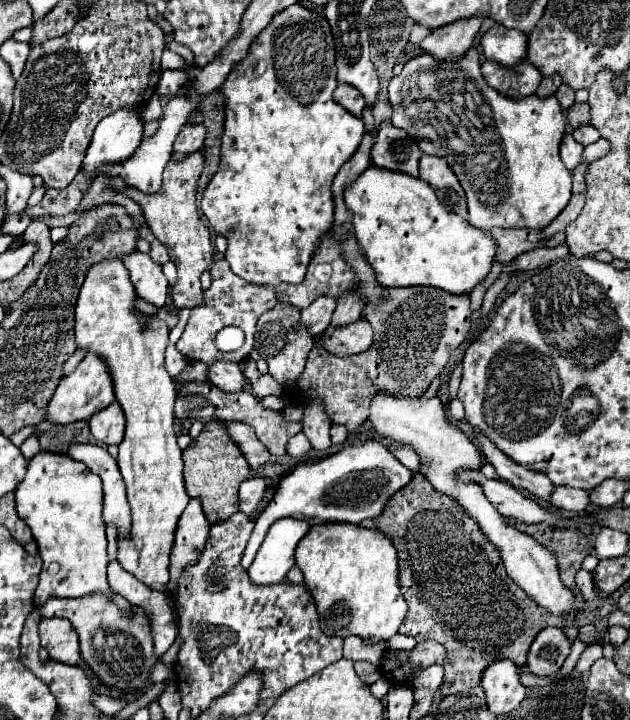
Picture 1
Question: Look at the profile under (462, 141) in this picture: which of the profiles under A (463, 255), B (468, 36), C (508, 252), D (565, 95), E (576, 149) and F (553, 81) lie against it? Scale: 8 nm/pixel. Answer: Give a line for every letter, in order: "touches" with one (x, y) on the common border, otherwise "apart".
A: touches (475, 226)
B: touches (435, 56)
C: touches (515, 227)
D: touches (559, 102)
E: touches (559, 154)
F: touches (544, 96)

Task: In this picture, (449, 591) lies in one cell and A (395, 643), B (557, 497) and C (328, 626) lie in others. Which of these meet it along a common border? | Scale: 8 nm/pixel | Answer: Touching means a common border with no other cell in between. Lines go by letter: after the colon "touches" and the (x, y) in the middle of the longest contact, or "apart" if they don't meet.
A: touches (409, 635)
B: apart
C: touches (398, 568)

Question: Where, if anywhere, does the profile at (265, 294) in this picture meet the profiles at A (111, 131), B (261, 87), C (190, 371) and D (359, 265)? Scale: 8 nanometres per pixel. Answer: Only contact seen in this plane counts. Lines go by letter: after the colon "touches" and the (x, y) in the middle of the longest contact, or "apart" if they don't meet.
A: apart
B: touches (243, 277)
C: touches (199, 362)
D: touches (276, 295)

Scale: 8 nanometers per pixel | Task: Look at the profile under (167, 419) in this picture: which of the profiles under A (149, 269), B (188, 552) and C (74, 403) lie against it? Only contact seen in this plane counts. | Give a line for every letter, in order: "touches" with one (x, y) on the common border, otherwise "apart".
A: touches (129, 278)
B: touches (172, 544)
C: touches (108, 372)

